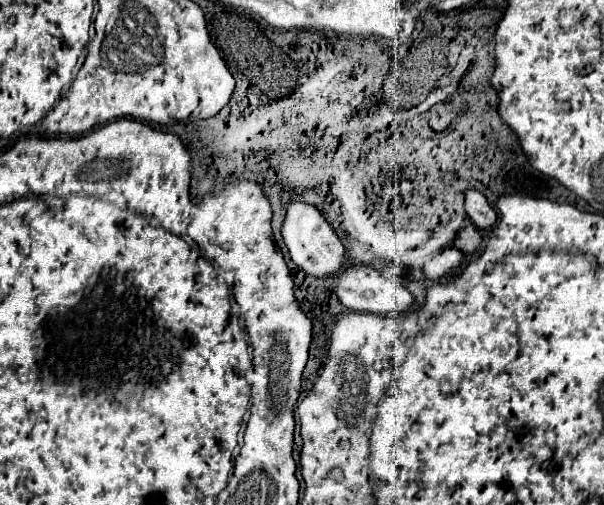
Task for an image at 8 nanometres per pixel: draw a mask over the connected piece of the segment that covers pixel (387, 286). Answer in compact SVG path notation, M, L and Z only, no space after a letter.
M355 265L345 269L337 279L335 279L335 293L339 297L339 301L351 309L351 311L359 311L359 313L373 313L373 315L389 315L389 313L407 313L411 311L415 297L397 281L383 277L379 271L375 271L373 267L365 267L365 265Z

